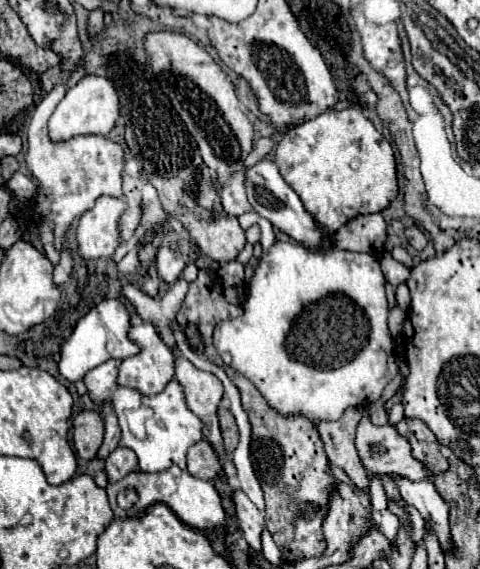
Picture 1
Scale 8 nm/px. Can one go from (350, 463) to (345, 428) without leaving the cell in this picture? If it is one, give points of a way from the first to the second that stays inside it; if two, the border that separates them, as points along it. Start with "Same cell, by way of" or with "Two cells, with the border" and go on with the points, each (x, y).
Same cell, by way of (346, 446)

